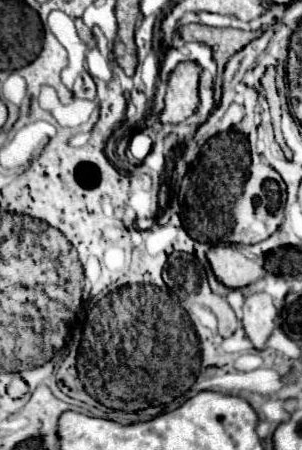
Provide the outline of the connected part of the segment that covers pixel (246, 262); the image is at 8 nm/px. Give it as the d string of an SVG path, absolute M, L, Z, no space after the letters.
M216 245L208 251L208 261L216 277L232 289L246 287L262 277L262 269L240 253L234 245Z

